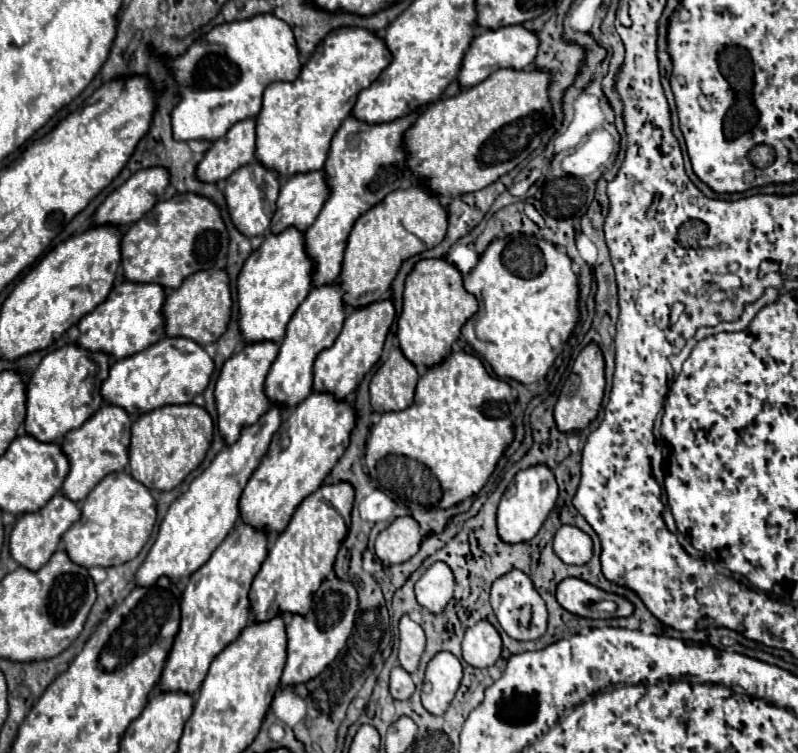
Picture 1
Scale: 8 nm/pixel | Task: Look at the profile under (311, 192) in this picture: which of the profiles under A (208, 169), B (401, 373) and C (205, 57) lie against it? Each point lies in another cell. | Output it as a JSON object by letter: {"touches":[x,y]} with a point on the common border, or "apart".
{"A":"apart","B":"apart","C":"apart"}

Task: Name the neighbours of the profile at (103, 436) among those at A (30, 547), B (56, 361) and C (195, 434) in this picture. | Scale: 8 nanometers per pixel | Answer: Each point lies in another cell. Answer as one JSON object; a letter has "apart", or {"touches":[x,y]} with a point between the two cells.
{"A":{"touches":[69,498]},"B":{"touches":[82,424]},"C":{"touches":[129,444]}}

